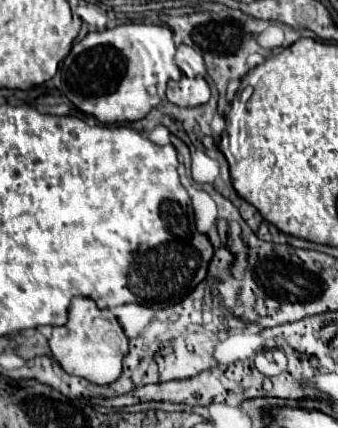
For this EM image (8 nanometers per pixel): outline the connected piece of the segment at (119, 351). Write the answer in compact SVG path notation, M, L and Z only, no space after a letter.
M73 298L69 306L69 320L65 326L55 326L49 338L53 358L67 370L67 374L87 378L95 384L111 384L121 374L121 360L127 354L127 336L111 310L101 310L89 298Z

